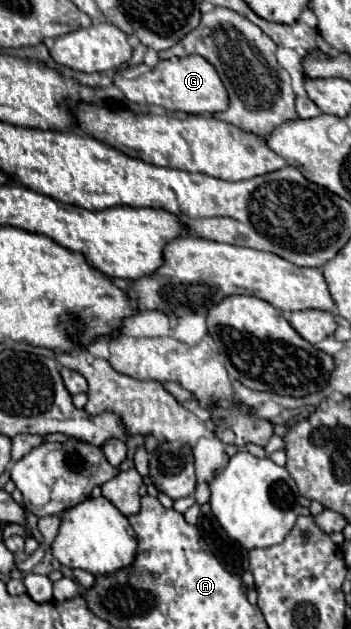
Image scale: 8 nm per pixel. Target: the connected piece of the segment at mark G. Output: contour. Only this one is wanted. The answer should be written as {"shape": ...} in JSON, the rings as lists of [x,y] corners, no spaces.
{"shape":[[[187,55],[183,59],[159,61],[155,67],[147,67],[145,63],[135,67],[125,67],[115,73],[115,85],[123,91],[125,99],[137,105],[157,105],[167,111],[201,115],[201,113],[217,113],[229,107],[229,93],[213,65],[205,61],[201,55]]]}

